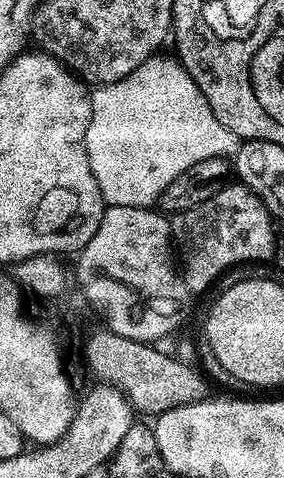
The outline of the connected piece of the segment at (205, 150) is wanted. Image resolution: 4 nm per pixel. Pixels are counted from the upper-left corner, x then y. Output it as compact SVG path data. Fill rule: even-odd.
M172 57L159 58L147 59L122 81L105 83L91 92L92 112L84 138L84 152L107 206L152 207L159 204L160 194L178 173L190 169L190 165L198 165L198 161L206 161L206 157L235 156L241 145L241 139L214 117L206 97L202 97L184 66Z

